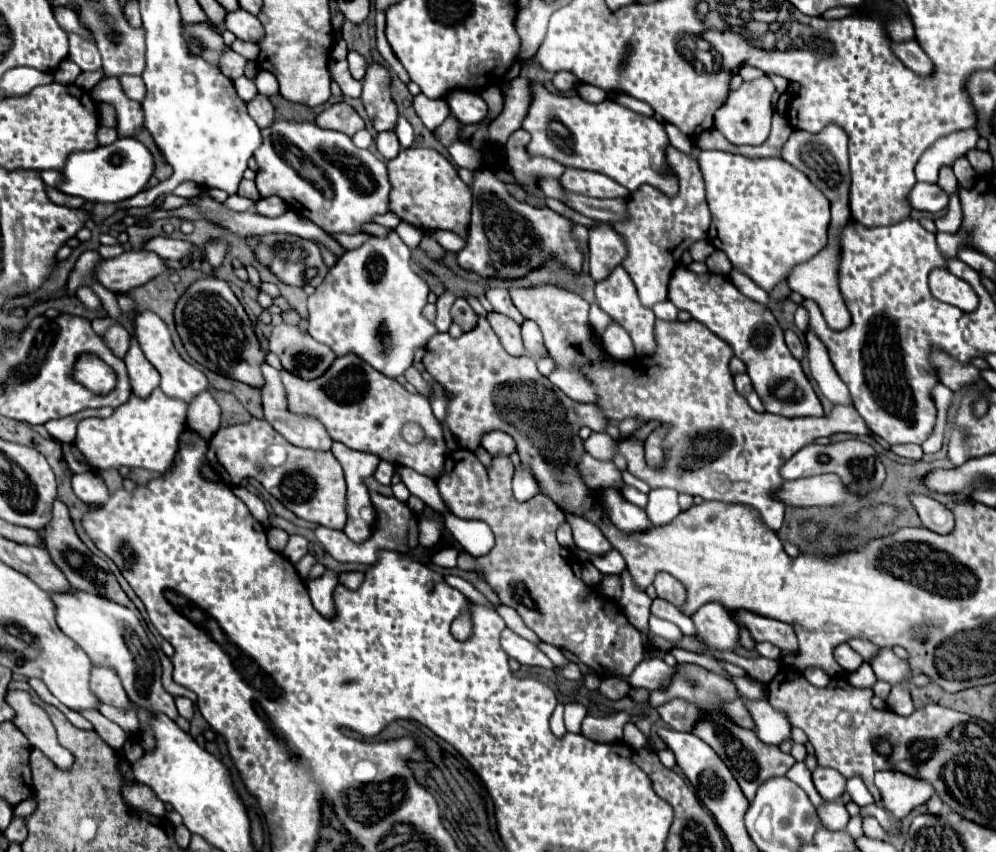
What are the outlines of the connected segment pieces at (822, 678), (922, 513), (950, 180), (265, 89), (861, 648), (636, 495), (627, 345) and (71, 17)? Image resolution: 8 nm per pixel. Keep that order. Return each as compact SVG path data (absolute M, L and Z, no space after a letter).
M811 667L811 669L805 669L803 671L803 677L811 683L811 685L815 685L815 687L823 687L823 685L829 685L829 681L831 681L831 677L823 671L823 669L817 669L817 667Z
M911 495L911 503L915 505L915 509L927 529L931 529L939 535L947 535L955 529L953 513L945 505L937 503L935 499L931 499L927 495Z
M941 167L941 171L939 171L939 181L937 181L937 183L939 183L941 189L945 189L949 195L959 189L959 187L957 187L957 179L955 179L951 167Z
M261 71L257 77L255 77L255 83L257 83L257 89L261 95L265 97L273 97L279 93L279 83L277 79L269 73L269 71Z
M851 639L849 645L851 645L851 647L853 647L865 661L871 661L871 659L877 657L879 651L881 651L881 647L873 645L873 643L867 641L867 639Z
M625 485L622 490L622 495L627 499L627 501L641 507L645 508L648 503L648 495L642 493L638 489Z
M607 327L605 329L605 349L609 355L617 359L631 359L635 356L635 349L631 337L623 327Z
M55 7L53 13L55 13L55 19L57 19L61 29L67 29L69 33L77 33L79 37L83 37L87 41L91 39L89 31L83 29L83 25L79 23L79 17L77 17L77 13L73 9L69 9L69 7Z

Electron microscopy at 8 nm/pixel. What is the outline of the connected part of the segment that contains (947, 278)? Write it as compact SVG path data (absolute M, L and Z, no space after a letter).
M943 267L931 271L929 287L931 287L931 293L943 303L955 305L963 311L975 311L979 307L977 293L961 279L957 279L953 273L947 273L947 269Z

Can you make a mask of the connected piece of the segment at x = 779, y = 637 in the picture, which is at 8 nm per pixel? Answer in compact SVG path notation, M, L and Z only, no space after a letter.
M741 609L731 611L731 617L733 617L733 621L737 621L741 627L745 627L751 633L755 643L769 641L769 643L777 645L783 653L797 649L797 637L793 633L793 627L783 621L763 617L763 615L751 613L751 611L741 611Z

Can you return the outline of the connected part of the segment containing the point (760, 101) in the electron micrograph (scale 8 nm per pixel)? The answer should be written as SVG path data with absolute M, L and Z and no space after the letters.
M767 75L751 83L743 83L737 91L729 95L729 99L717 111L717 129L727 137L727 141L735 145L761 145L769 137L769 129L771 129L773 93L775 93L775 85Z

